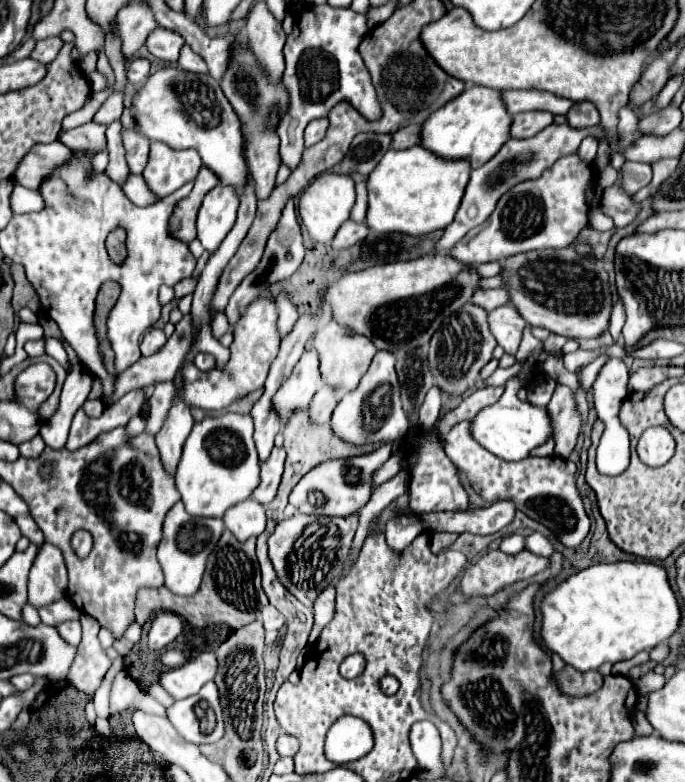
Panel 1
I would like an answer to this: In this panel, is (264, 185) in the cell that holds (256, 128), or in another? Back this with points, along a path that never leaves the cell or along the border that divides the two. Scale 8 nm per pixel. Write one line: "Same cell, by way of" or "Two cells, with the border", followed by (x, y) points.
Same cell, by way of (251, 157)

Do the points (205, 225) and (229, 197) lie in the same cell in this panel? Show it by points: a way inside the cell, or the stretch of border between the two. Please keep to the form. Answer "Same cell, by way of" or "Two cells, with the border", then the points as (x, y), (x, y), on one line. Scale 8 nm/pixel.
Same cell, by way of (224, 224), (231, 198)

